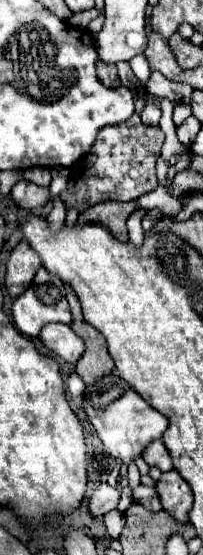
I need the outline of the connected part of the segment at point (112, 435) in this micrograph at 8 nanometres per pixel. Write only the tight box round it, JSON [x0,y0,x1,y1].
[82,373,168,463]

